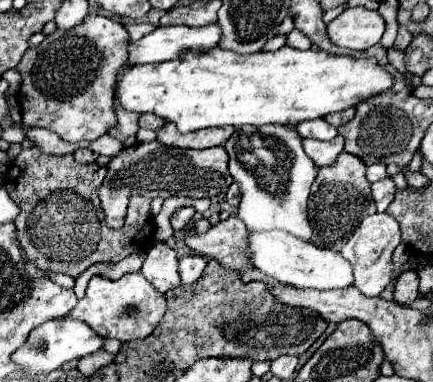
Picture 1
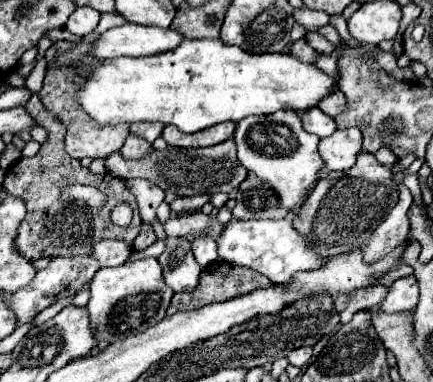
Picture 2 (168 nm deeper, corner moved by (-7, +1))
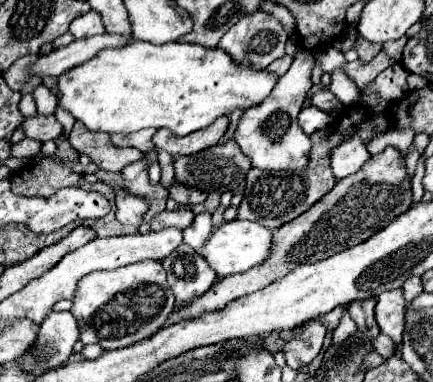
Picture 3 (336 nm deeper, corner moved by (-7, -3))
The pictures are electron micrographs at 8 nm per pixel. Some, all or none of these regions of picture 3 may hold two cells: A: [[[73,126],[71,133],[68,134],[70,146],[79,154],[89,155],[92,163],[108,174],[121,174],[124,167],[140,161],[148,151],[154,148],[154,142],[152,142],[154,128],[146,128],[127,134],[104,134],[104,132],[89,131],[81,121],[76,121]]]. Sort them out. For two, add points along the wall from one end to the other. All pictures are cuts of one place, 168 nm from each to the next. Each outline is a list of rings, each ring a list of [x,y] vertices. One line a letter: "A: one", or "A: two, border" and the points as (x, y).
A: two, border (111, 134), (109, 139), (117, 146), (134, 147), (145, 154)

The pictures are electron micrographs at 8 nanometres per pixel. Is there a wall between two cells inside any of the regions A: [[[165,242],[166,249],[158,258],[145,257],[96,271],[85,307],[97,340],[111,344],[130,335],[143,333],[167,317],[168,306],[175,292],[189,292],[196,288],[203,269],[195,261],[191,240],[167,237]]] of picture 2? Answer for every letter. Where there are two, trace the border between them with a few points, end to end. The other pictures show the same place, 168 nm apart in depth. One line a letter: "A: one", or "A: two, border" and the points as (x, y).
A: two, border (157, 258), (157, 262), (161, 266), (163, 280), (175, 291)

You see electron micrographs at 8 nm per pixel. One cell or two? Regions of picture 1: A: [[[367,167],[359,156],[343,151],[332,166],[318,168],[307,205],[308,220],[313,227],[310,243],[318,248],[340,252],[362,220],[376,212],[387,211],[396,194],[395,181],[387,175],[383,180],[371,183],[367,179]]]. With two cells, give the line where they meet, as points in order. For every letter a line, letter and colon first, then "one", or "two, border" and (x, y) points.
A: two, border (372, 183), (371, 194), (376, 211)

